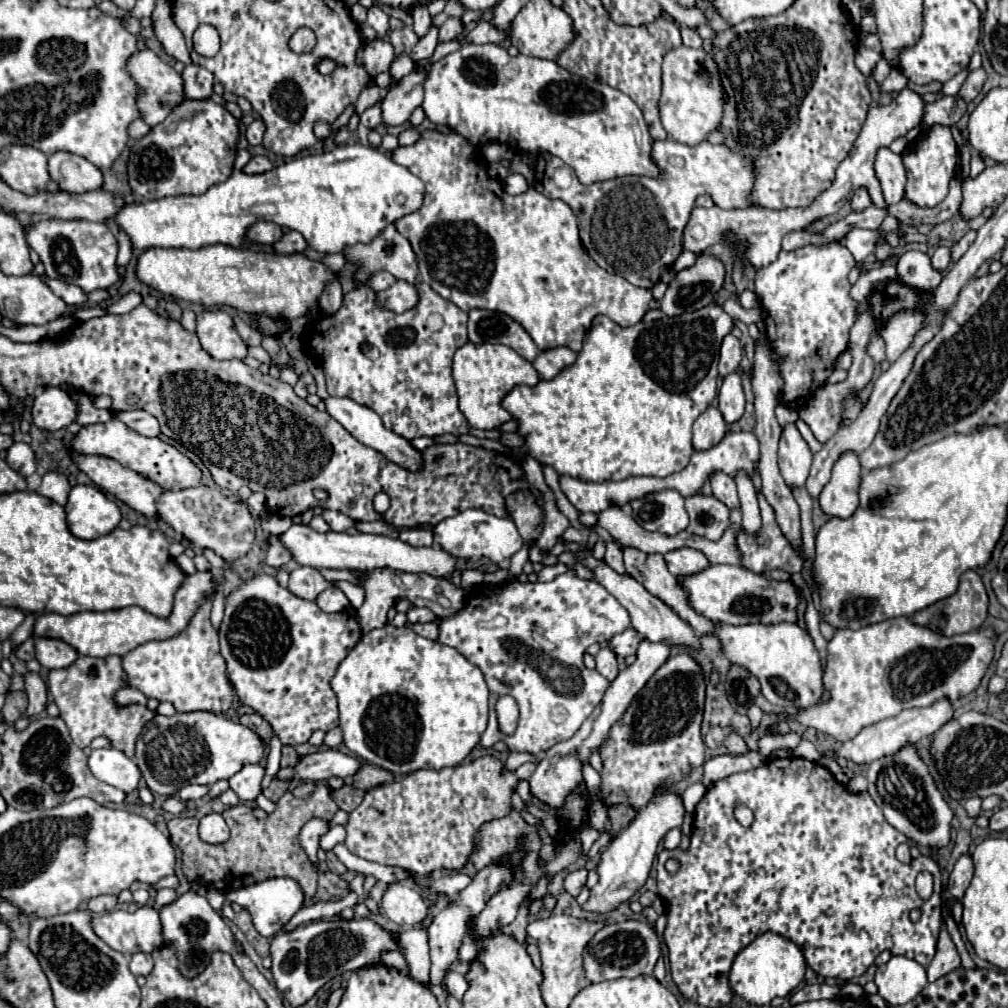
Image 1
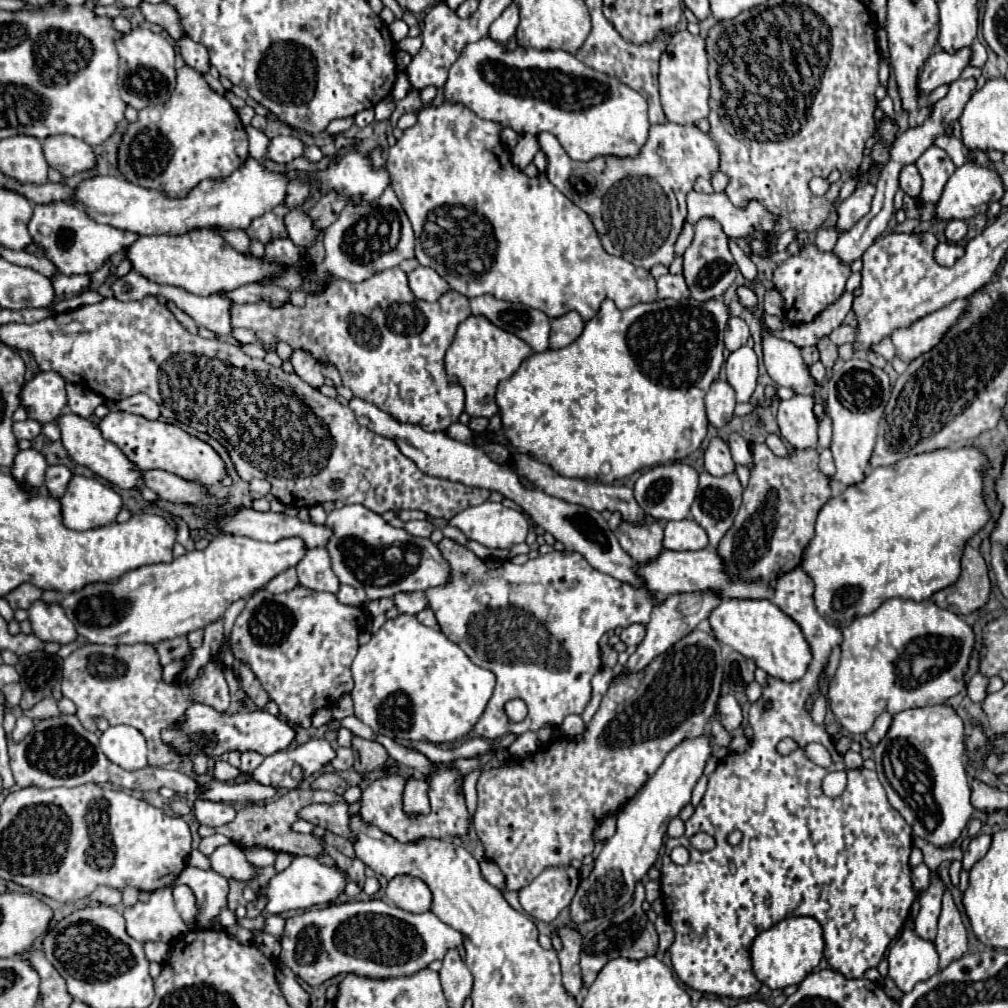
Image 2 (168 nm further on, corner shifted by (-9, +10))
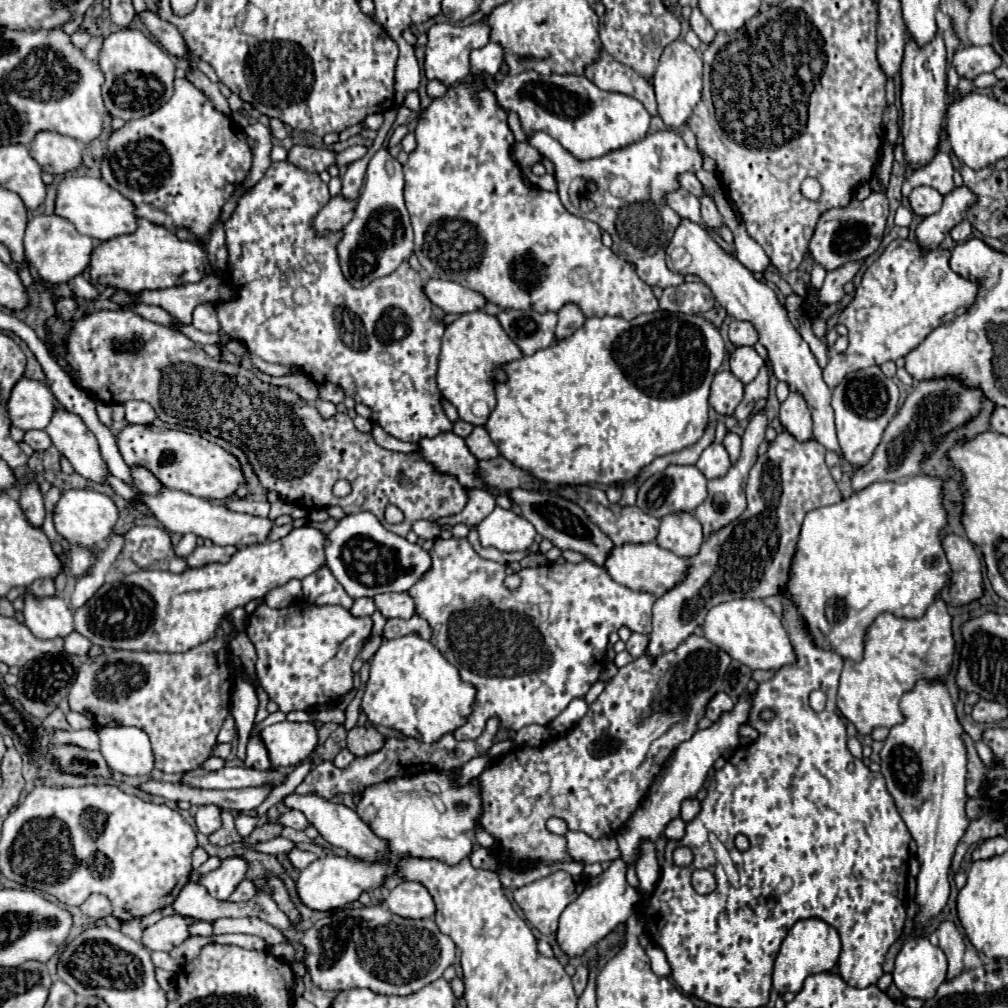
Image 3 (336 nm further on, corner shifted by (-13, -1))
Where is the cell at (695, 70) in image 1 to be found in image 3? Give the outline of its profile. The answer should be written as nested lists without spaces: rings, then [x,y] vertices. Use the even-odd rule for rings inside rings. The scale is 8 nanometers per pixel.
[[[682,38],[674,40],[672,44],[666,46],[660,64],[654,72],[654,90],[656,90],[656,100],[658,100],[658,114],[664,120],[668,128],[680,128],[686,122],[690,122],[696,104],[702,98],[702,58],[700,54],[686,44]]]

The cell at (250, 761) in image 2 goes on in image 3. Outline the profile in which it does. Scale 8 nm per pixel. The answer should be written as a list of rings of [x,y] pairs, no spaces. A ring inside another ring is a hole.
[[[250,738],[248,740],[248,750],[246,750],[244,764],[246,764],[246,768],[256,768],[256,770],[268,770],[272,766],[270,758],[268,758],[268,752],[266,752],[260,738]]]

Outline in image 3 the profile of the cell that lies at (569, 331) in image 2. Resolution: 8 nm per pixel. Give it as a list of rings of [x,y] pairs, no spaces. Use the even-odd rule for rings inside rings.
[[[566,304],[558,312],[556,340],[566,340],[568,336],[572,336],[572,332],[576,332],[576,328],[580,328],[580,324],[584,324],[584,320],[586,320],[586,316],[580,312],[580,308],[576,304]]]

